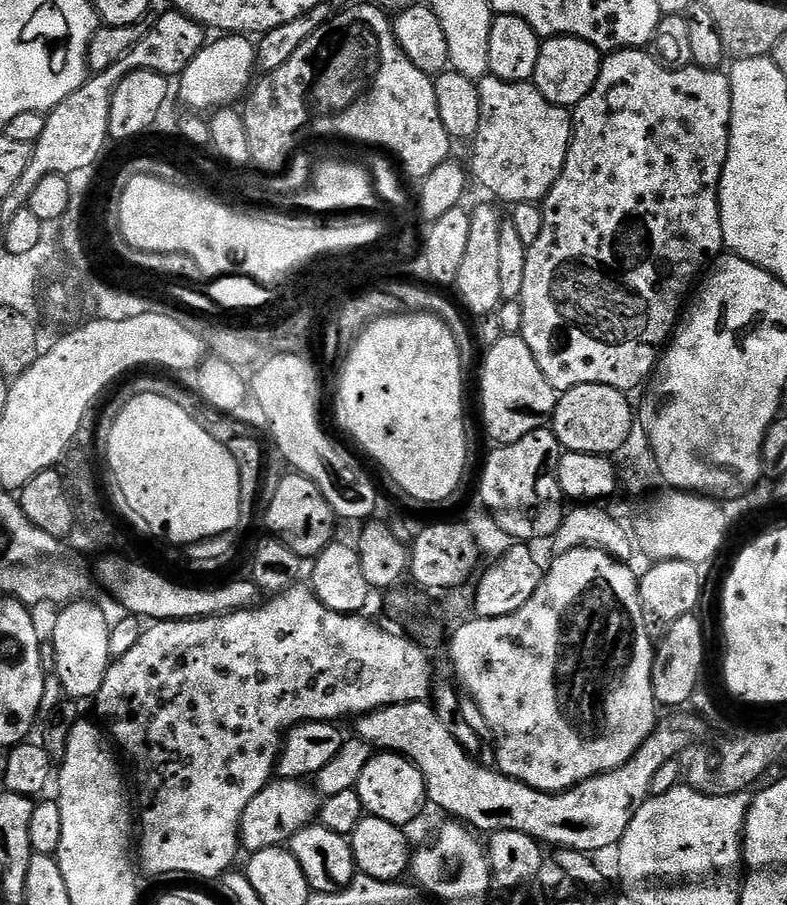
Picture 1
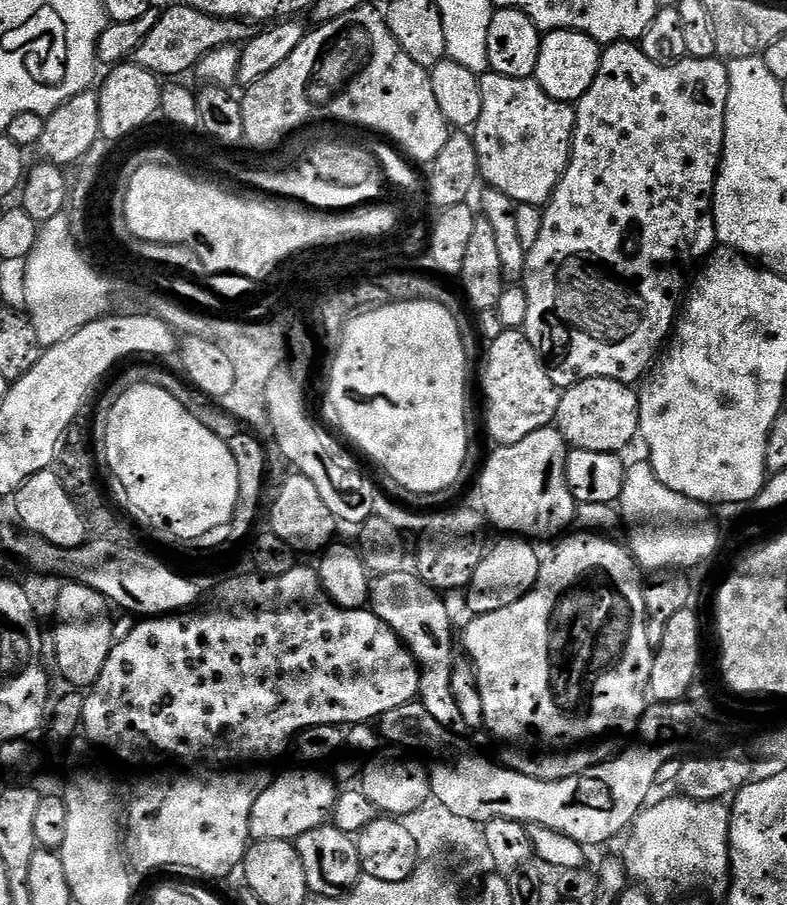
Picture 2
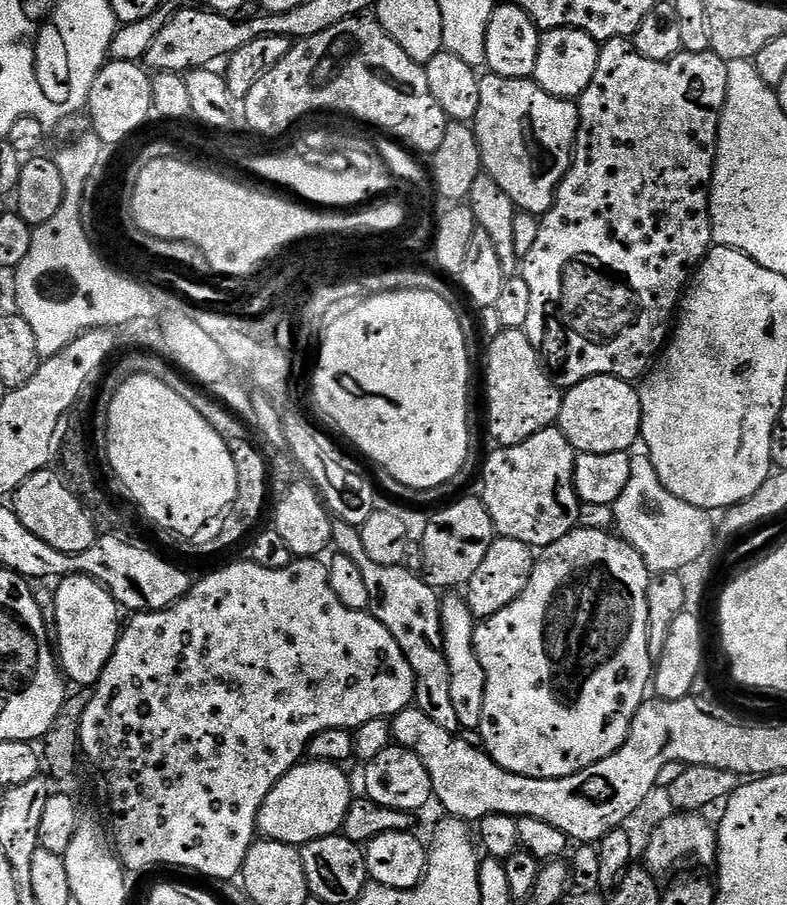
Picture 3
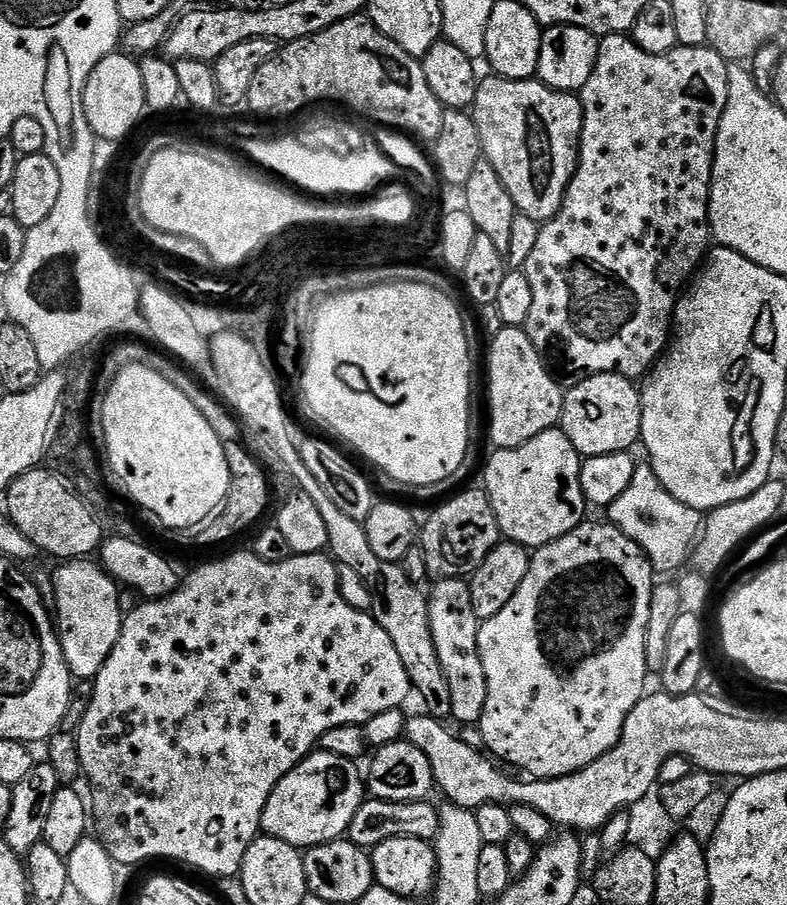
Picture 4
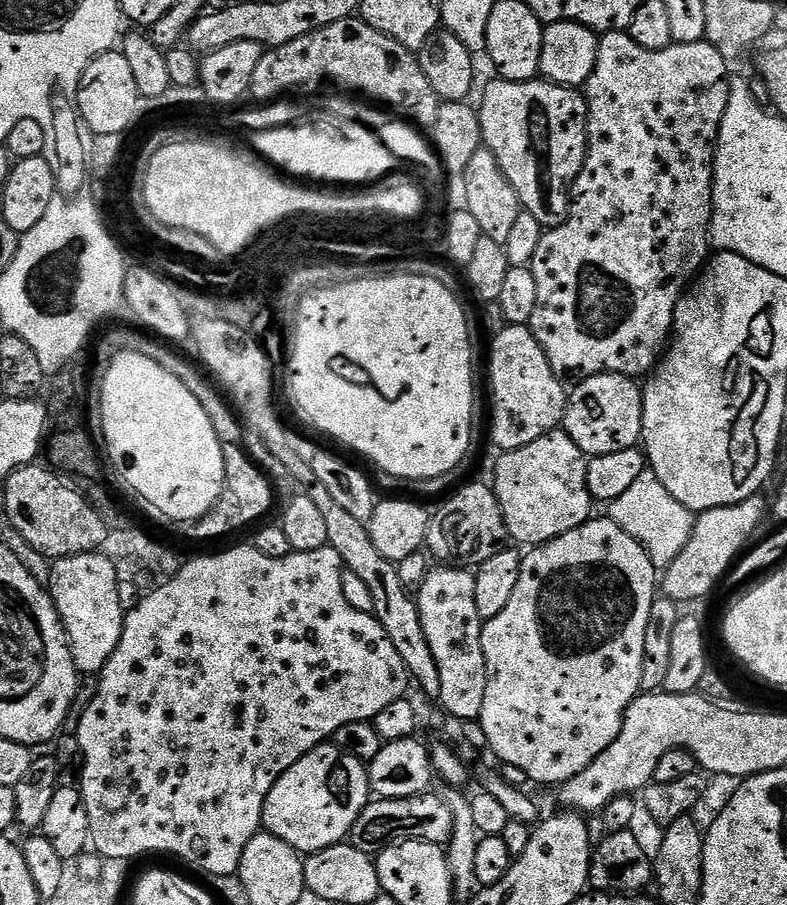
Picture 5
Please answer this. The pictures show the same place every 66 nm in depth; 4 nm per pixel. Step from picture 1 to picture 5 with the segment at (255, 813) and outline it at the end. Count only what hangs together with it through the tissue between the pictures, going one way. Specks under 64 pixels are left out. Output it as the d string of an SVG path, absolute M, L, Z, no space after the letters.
M325 742L310 750L298 762L294 762L294 766L290 766L290 770L286 770L280 775L278 782L274 782L264 803L262 828L271 836L285 840L295 852L321 852L349 839L354 822L358 822L362 810L368 807L369 803L370 789L365 761L346 754L331 742Z

